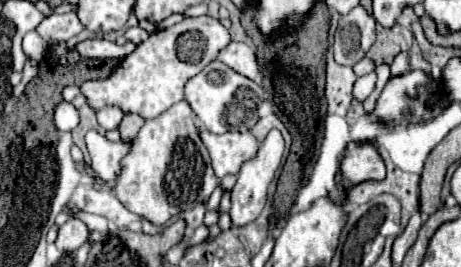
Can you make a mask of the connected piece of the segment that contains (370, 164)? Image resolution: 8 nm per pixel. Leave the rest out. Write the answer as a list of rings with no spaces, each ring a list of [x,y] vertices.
[[[352,144],[342,160],[342,184],[354,186],[364,180],[384,180],[386,168],[374,146]]]

